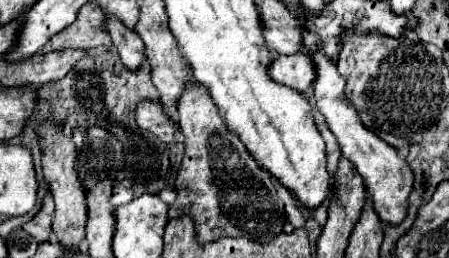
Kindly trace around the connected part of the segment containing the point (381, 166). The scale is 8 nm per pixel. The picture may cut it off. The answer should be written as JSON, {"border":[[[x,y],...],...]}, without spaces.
{"border":[[[306,32],[304,34],[304,46],[306,46],[306,50],[314,50],[314,52],[308,52],[308,54],[314,58],[314,64],[316,64],[314,98],[316,98],[318,110],[324,114],[328,128],[334,132],[342,154],[348,156],[348,160],[354,162],[358,174],[362,176],[364,186],[366,186],[368,194],[372,196],[372,202],[374,202],[374,208],[376,208],[376,214],[380,216],[380,220],[386,222],[386,224],[400,224],[400,220],[406,218],[408,196],[410,196],[412,186],[414,186],[414,172],[410,170],[408,162],[402,160],[390,144],[386,144],[376,134],[372,134],[364,128],[356,108],[352,108],[352,104],[348,104],[348,100],[344,96],[344,78],[338,74],[332,60],[316,50],[318,48],[318,36],[312,36],[310,32]]]}

